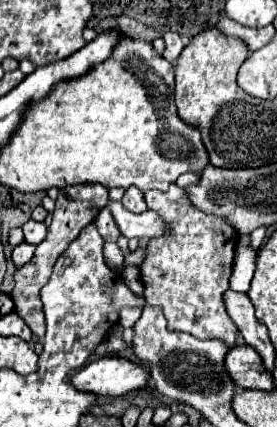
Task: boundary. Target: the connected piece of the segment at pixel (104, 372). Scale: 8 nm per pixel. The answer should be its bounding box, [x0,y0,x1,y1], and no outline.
[71,356,147,396]

